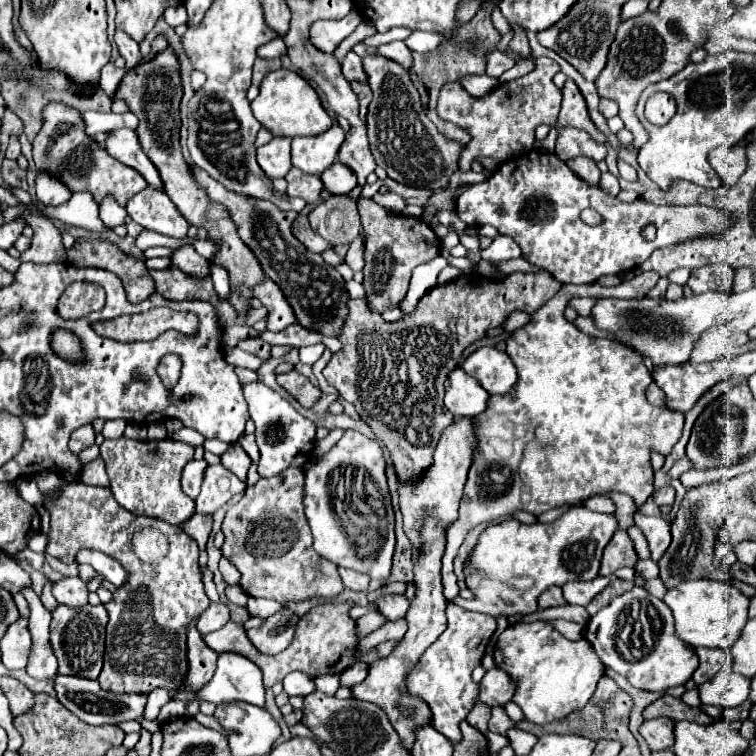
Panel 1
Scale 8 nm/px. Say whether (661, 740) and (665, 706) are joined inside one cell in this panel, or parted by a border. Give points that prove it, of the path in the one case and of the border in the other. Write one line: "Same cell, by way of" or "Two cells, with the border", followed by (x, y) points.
Two cells, with the border (644, 721), (660, 717), (674, 718)

